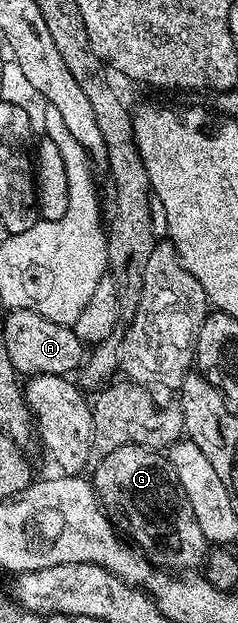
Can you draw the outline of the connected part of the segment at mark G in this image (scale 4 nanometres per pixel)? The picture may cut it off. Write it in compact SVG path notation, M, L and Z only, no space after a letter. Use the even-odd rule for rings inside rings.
M119 446L110 452L102 461L95 463L90 481L96 488L100 505L108 511L113 523L131 541L137 550L147 556L149 562L157 568L169 572L192 572L203 567L208 557L210 543L202 536L202 527L194 516L194 508L190 508L190 500L186 500L186 492L182 492L182 484L178 484L178 476L172 470L172 463L159 449L146 446Z

